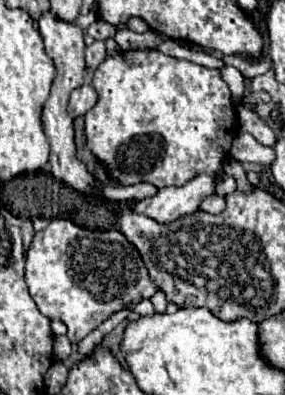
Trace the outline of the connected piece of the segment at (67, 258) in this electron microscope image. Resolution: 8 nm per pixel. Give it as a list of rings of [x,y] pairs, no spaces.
[[[54,218],[42,232],[36,232],[26,254],[26,284],[42,314],[50,320],[62,320],[68,326],[66,336],[70,340],[86,338],[112,312],[136,304],[142,298],[152,298],[158,290],[148,276],[140,252],[120,230],[88,230],[66,218]]]

